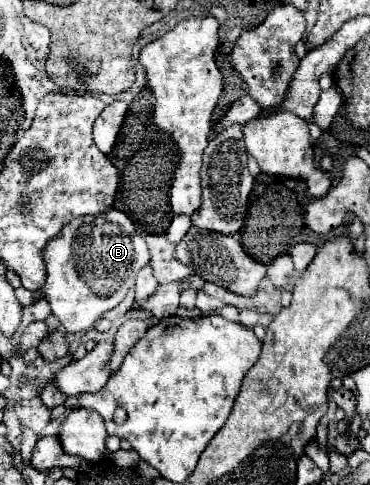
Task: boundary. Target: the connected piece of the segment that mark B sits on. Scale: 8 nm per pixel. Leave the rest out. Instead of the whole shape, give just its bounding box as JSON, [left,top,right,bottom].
[39,208,149,332]

